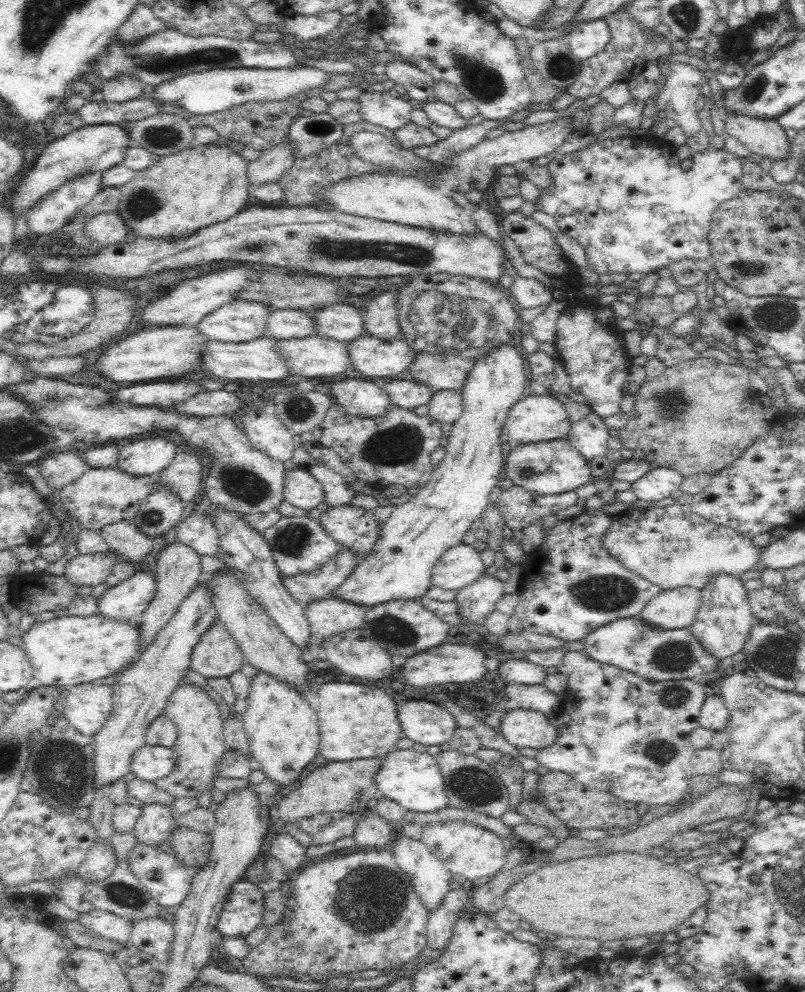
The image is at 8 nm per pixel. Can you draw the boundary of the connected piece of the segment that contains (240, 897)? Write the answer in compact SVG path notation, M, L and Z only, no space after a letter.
M243 878L231 885L215 928L223 938L245 937L257 928L265 909L263 894L256 883Z

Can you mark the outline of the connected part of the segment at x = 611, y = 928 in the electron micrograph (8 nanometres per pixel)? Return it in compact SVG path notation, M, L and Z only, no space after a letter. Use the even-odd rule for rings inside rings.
M613 852L610 856L594 856L594 858L578 858L556 864L546 864L532 874L517 880L516 884L507 888L504 907L515 912L521 920L525 920L535 931L556 934L558 937L582 936L596 938L601 943L616 938L632 938L642 934L656 932L672 932L686 918L709 901L709 892L699 880L699 875L684 872L675 865L662 864L660 858L649 854ZM684 882L684 892L674 894L672 890L680 890Z

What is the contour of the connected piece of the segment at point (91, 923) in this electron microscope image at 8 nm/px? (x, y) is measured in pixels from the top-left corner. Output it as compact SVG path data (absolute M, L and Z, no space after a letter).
M94 909L85 913L79 913L80 924L84 928L92 930L108 941L116 941L120 944L128 944L132 930L132 921L112 912Z

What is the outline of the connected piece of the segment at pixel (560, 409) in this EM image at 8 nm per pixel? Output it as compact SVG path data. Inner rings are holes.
M557 394L527 395L520 399L508 412L502 426L500 438L512 446L564 439L570 430L568 413L564 409L564 399Z

